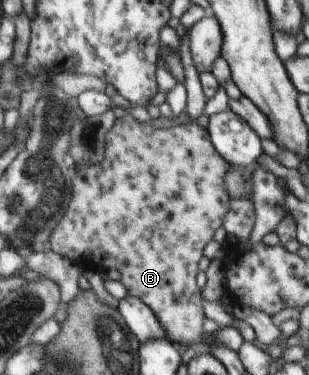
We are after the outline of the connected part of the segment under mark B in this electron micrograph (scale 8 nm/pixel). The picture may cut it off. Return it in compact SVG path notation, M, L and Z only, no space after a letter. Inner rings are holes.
M130 113L117 118L106 133L105 157L102 162L82 165L75 170L74 179L72 180L72 198L62 218L51 232L51 249L68 260L74 260L74 262L80 262L82 258L90 260L90 252L92 252L94 264L96 264L96 258L100 258L96 266L108 268L108 271L116 268L120 272L119 281L125 286L127 294L139 298L152 309L162 328L166 331L167 338L170 338L174 345L195 343L204 334L202 325L205 319L201 288L196 285L196 275L199 272L198 262L203 256L204 247L213 239L214 232L223 225L225 216L230 210L231 198L225 187L225 176L231 167L229 162L226 162L214 148L208 130L199 126L196 122L160 129L153 127L150 123L138 121Z

